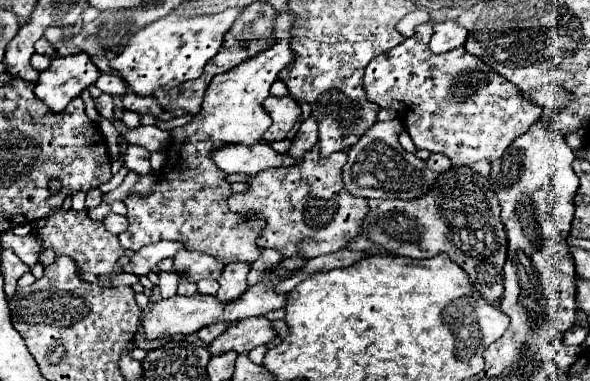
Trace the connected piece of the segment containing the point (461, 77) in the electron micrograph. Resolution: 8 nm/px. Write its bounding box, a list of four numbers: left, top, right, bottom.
[364,20,542,164]

